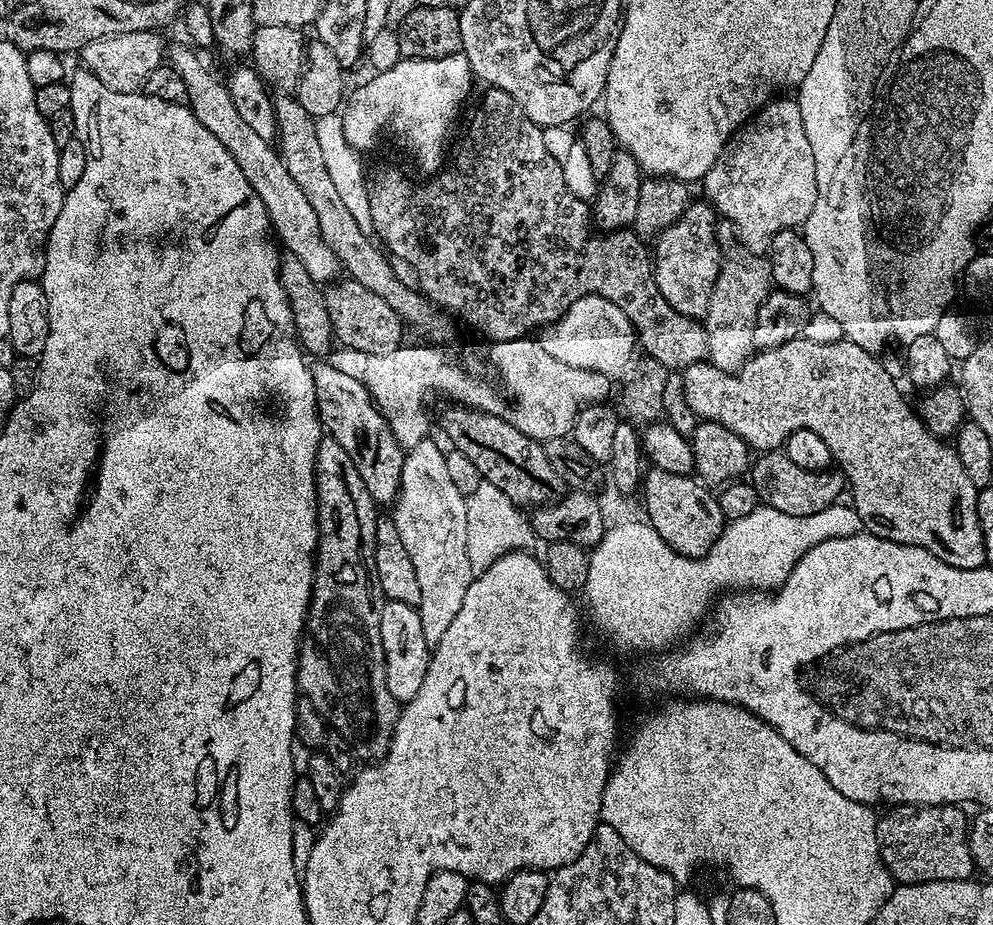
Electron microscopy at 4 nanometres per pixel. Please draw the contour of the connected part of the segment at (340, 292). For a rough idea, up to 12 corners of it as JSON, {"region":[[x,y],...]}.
{"region":[[356,280],[324,293],[333,337],[365,357],[405,343],[386,298]]}

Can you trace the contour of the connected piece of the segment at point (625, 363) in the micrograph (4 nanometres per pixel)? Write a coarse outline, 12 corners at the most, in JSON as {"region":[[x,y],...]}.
{"region":[[579,298],[545,327],[558,362],[619,378],[638,343],[630,318]]}

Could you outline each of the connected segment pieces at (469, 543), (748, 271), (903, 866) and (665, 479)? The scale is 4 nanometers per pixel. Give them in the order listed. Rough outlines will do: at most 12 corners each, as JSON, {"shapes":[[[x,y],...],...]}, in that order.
{"shapes":[[[477,483],[466,499],[473,573],[531,549],[521,505]],[[763,255],[721,259],[702,317],[708,360],[740,371],[773,291]],[[897,804],[876,822],[893,881],[966,880],[970,816]],[[649,467],[647,523],[678,554],[705,556],[726,521],[699,479]]]}

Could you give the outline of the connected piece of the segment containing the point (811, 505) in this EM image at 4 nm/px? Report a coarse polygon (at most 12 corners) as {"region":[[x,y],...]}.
{"region":[[783,451],[755,457],[761,505],[809,516],[845,495],[839,470],[814,472]]}

